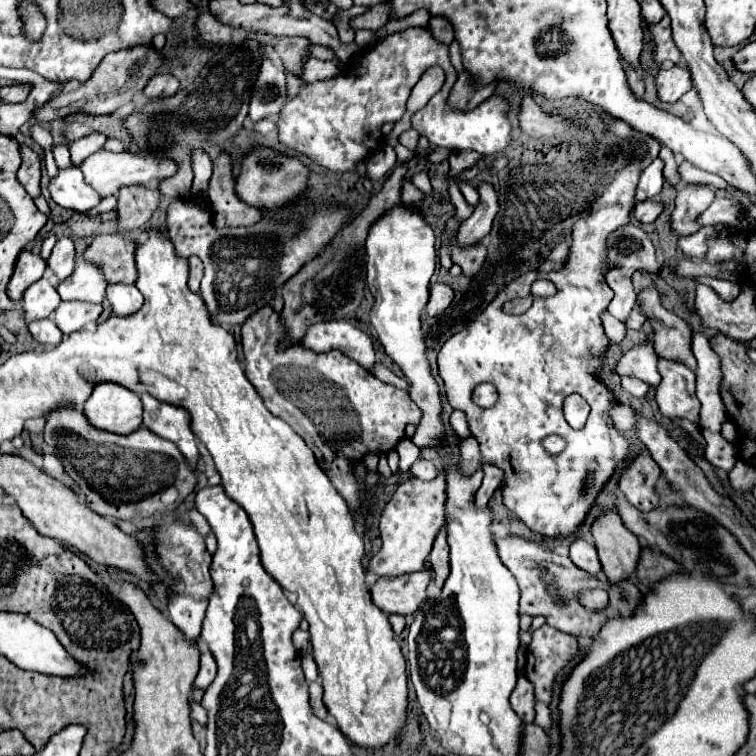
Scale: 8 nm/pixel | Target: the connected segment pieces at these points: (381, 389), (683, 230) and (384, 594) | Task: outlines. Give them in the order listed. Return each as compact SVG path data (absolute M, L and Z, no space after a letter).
M263 306L257 312L253 312L241 326L243 336L243 354L245 354L245 374L249 382L255 386L259 396L263 398L267 410L285 420L311 448L311 452L317 458L319 468L327 474L335 490L347 500L349 508L353 512L359 510L359 492L353 474L351 474L351 460L361 460L367 452L387 452L393 448L401 436L405 436L405 426L413 424L417 426L423 410L411 400L407 390L395 388L391 384L385 384L377 380L373 374L369 374L365 368L361 368L355 360L345 356L339 350L331 350L327 354L317 354L305 348L299 348L293 344L287 352L277 352L279 336L283 336L283 328L279 328L279 316L271 306Z
M685 186L677 192L675 210L671 214L671 230L675 236L691 236L701 230L697 218L709 208L715 192L709 186Z
M411 572L397 578L379 578L375 586L371 586L373 602L385 614L413 614L427 598L425 590L431 582L431 572Z

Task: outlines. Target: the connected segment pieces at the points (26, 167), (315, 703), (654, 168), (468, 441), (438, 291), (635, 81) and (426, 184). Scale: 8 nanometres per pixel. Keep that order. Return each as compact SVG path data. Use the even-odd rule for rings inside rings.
M23 148L23 164L17 172L19 182L23 184L23 188L37 198L41 194L41 158L31 150L31 148Z
M319 682L309 684L310 705L318 718L329 717L327 708L323 703L323 688Z
M655 158L643 172L637 184L637 192L635 192L635 200L643 202L649 200L653 196L657 196L661 192L663 186L663 160Z
M469 436L469 438L465 438L465 440L459 442L459 454L461 454L461 458L459 458L457 466L459 466L459 470L463 474L473 474L483 464L481 452L479 452L477 444L479 442L475 442L473 436Z
M433 284L429 288L429 302L425 306L425 312L429 316L437 316L445 308L449 308L451 302L453 302L453 290L449 286L445 286L445 284Z
M622 61L622 65L627 75L627 82L630 86L630 89L635 96L642 97L644 93L644 83L638 72L635 71L629 64L624 61Z
M421 170L421 172L413 174L413 176L411 176L411 184L425 194L430 194L433 191L427 170Z

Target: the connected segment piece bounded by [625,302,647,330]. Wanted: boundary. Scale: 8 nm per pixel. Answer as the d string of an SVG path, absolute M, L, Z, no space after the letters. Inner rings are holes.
M635 302L635 308L631 310L631 316L627 318L627 322L625 322L625 326L627 328L631 328L631 330L639 330L643 324L645 324L645 314L641 312L641 302Z

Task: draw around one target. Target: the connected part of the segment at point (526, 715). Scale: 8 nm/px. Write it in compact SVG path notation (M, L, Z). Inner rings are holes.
M519 676L519 682L517 682L515 690L511 692L511 708L525 724L533 722L533 718L535 718L533 704L535 704L535 694L533 694L531 682L525 676Z

